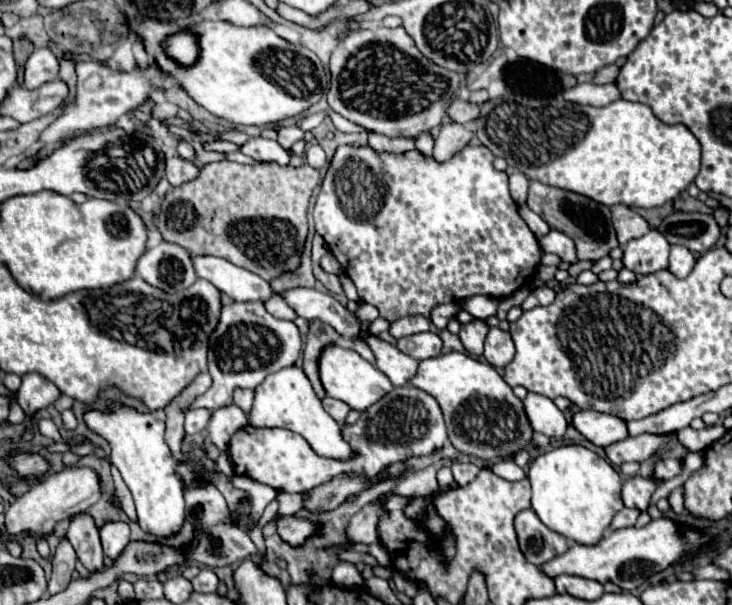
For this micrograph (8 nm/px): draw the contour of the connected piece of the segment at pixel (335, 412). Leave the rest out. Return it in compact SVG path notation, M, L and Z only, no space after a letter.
M329 396L323 398L323 408L325 408L337 422L345 422L345 418L347 418L347 414L349 414L349 410L351 410L351 408L347 408L347 404L343 404L341 400L335 400L335 398L329 398Z

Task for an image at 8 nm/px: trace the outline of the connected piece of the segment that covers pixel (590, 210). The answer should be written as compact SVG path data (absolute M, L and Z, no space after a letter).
M529 180L527 206L533 212L537 212L549 224L549 228L561 230L569 238L575 240L579 260L599 260L599 258L607 256L613 248L619 246L615 230L611 226L609 208L603 206L603 204L597 204L597 202L593 204L593 200L589 200L585 196L579 196L575 192L569 192L569 190L545 186L545 184L537 182L537 180Z

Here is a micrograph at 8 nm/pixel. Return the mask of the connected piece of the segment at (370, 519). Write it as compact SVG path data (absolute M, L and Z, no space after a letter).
M377 502L367 504L359 514L355 514L347 524L347 538L351 542L359 544L373 544L377 542L377 518L381 514L381 508Z

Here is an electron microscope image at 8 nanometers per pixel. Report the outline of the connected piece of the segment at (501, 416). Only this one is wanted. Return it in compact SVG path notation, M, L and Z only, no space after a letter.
M449 352L419 362L417 374L409 384L431 394L445 416L447 432L453 446L465 454L475 454L483 460L505 458L517 454L531 442L531 426L525 416L521 400L513 394L511 386L499 376L499 372L465 352Z

